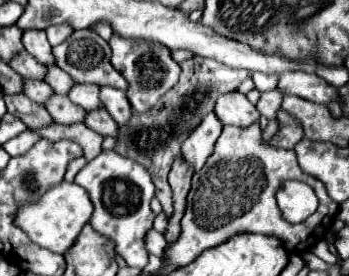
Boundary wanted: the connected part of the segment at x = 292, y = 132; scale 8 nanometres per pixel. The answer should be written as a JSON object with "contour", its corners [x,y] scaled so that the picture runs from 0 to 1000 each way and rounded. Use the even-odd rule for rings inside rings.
{"contour":[[[799,406],[799,435],[811,442],[811,457],[805,457],[805,471],[771,507],[771,529],[834,543],[834,536],[868,500],[868,478],[862,478],[862,464],[851,457],[851,442],[828,435],[828,428],[822,428],[817,413],[805,413],[805,406]]]}

